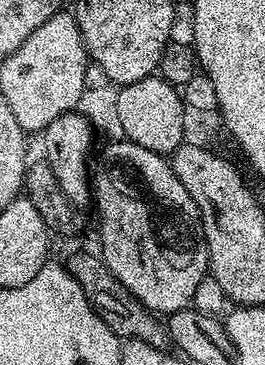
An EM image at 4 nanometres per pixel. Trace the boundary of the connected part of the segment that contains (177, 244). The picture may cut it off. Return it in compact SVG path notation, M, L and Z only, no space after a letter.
M118 139L119 141L111 141L103 149L103 154L99 157L99 162L94 162L93 176L90 178L93 190L93 210L99 216L99 245L103 248L101 252L101 260L109 271L113 271L113 275L121 282L131 294L156 315L170 315L179 309L186 309L191 305L193 299L193 291L197 291L197 283L201 283L201 279L208 276L209 266L207 263L207 240L203 234L203 224L201 223L201 215L197 203L193 203L193 195L189 195L189 191L185 191L185 183L181 183L181 179L173 171L170 160L164 154L154 153L146 147L141 147L137 143L126 139Z

